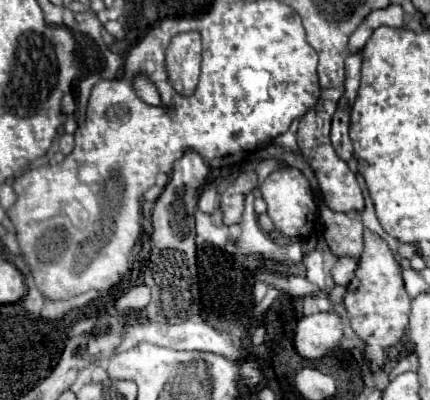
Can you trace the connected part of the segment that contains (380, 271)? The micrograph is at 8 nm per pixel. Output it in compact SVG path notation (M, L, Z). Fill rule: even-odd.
M370 230L364 232L364 252L360 256L356 276L348 284L348 292L344 296L344 308L352 330L366 342L366 356L370 360L370 366L374 370L382 368L388 360L386 348L398 344L402 332L408 326L410 298L406 294L394 252L380 236L376 236Z

